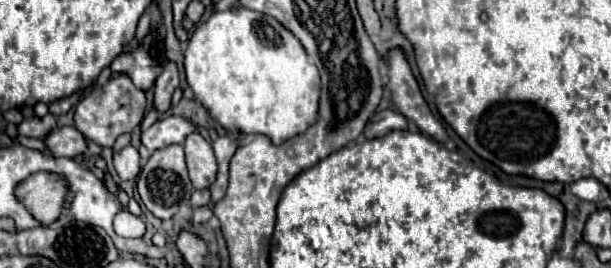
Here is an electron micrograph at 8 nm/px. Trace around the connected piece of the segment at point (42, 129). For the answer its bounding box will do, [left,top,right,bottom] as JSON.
[18,114,56,138]

